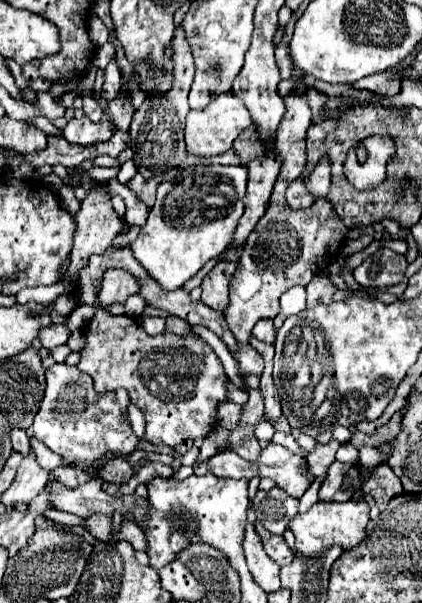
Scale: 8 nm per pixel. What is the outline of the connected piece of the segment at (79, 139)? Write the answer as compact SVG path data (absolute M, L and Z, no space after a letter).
M71 118L67 122L67 126L63 128L63 138L73 142L73 144L97 144L97 142L105 142L109 140L109 136L113 136L113 126L111 122L107 122L105 118L101 122L91 122L89 118Z

